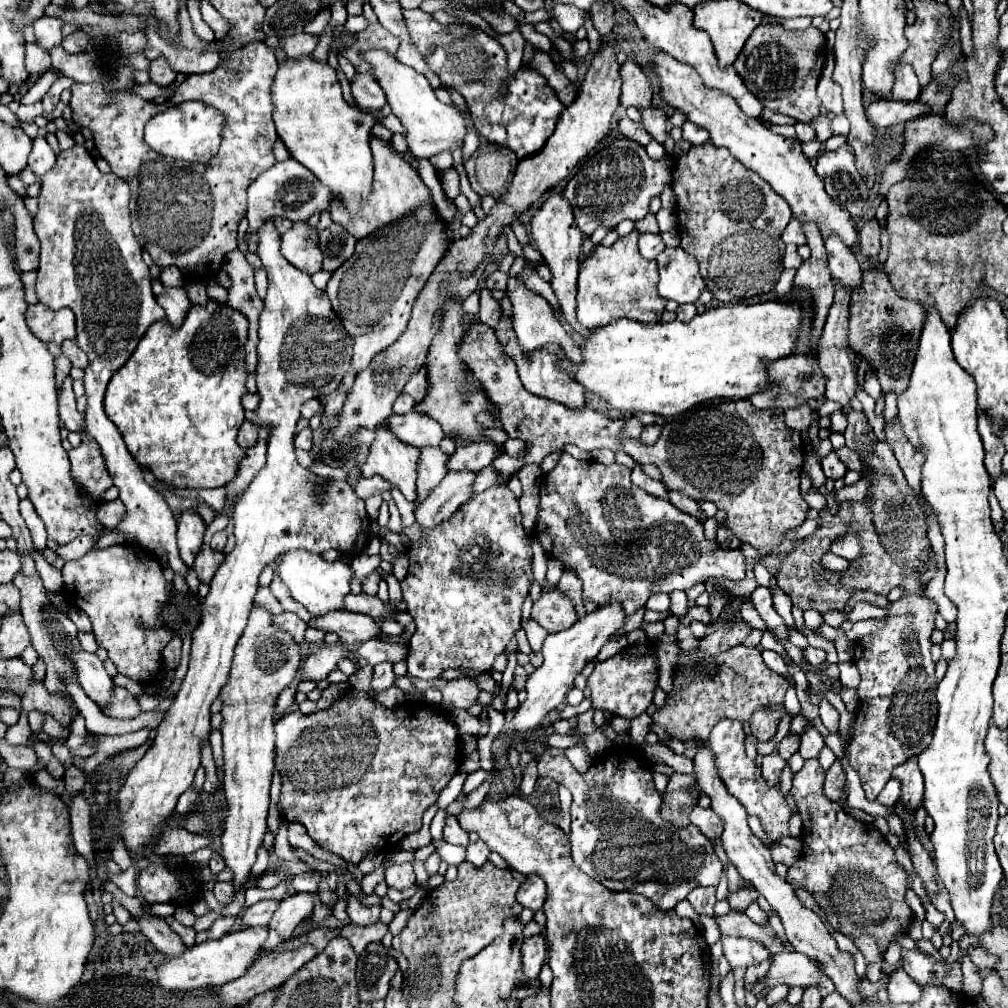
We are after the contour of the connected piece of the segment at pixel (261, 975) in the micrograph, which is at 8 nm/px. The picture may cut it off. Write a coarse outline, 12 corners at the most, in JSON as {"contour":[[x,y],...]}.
{"contour":[[317,950],[271,952],[221,986],[225,1006],[243,1006],[279,988]]}

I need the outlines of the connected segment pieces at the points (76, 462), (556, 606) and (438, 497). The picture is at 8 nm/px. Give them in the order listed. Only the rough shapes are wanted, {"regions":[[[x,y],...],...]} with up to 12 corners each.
{"regions":[[[83,440],[69,452],[85,496],[99,500],[111,486],[99,444]],[[545,582],[531,618],[549,634],[577,622],[569,596]],[[449,472],[417,506],[423,528],[447,520],[471,498],[479,472]]]}

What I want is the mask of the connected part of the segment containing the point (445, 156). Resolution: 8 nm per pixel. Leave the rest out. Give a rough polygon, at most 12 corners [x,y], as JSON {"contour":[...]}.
{"contour":[[444,151],[430,158],[436,169],[453,166],[451,152]]}

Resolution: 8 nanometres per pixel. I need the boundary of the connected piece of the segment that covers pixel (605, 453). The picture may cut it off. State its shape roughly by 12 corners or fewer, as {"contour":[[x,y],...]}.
{"contour":[[609,449],[594,450],[590,457],[604,465],[615,463]]}

